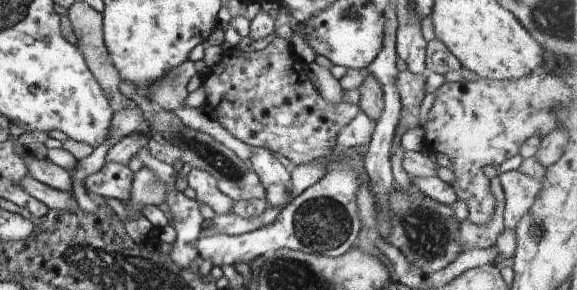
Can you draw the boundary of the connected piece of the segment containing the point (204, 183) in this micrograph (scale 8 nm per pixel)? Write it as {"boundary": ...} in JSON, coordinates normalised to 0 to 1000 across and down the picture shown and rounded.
{"boundary":[[[333,583],[326,597],[326,645],[340,662],[340,693],[360,707],[376,741],[400,738],[406,693],[381,662],[374,617],[354,583]]]}

